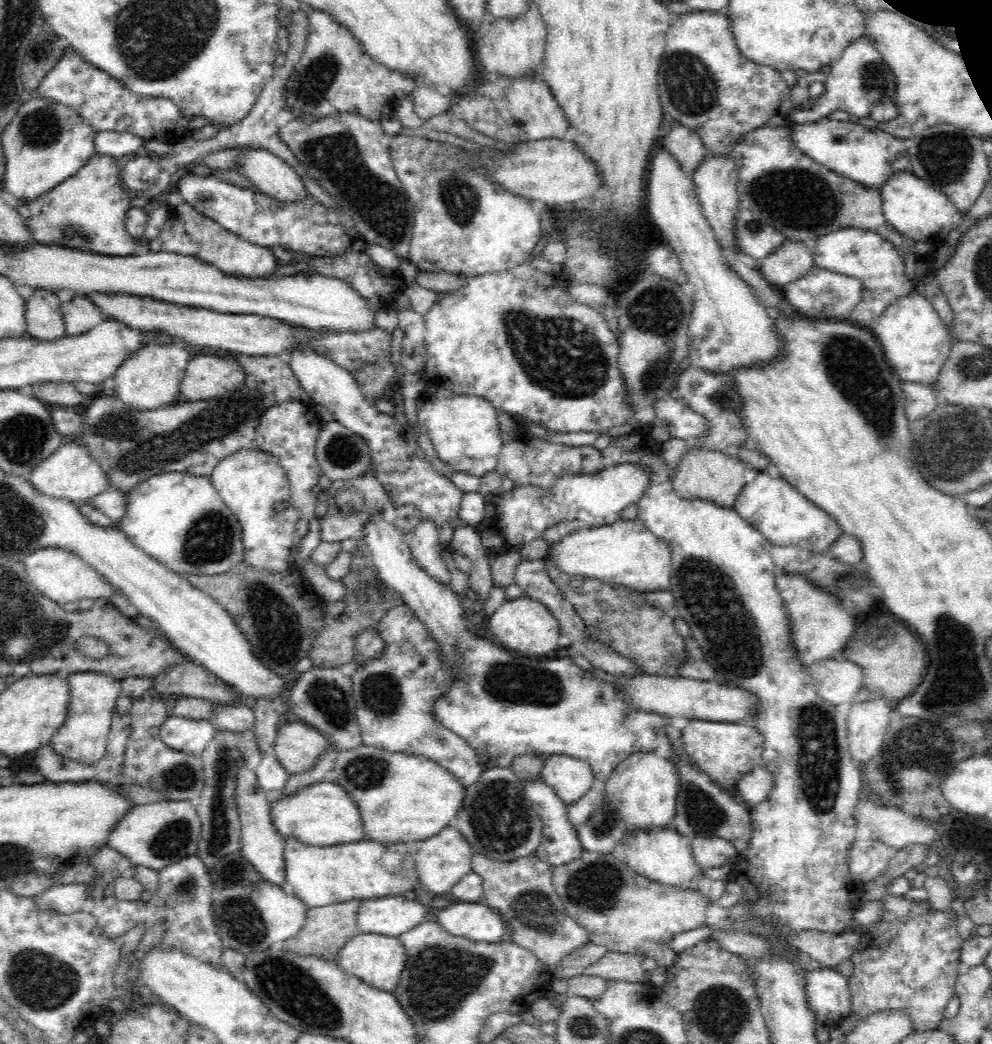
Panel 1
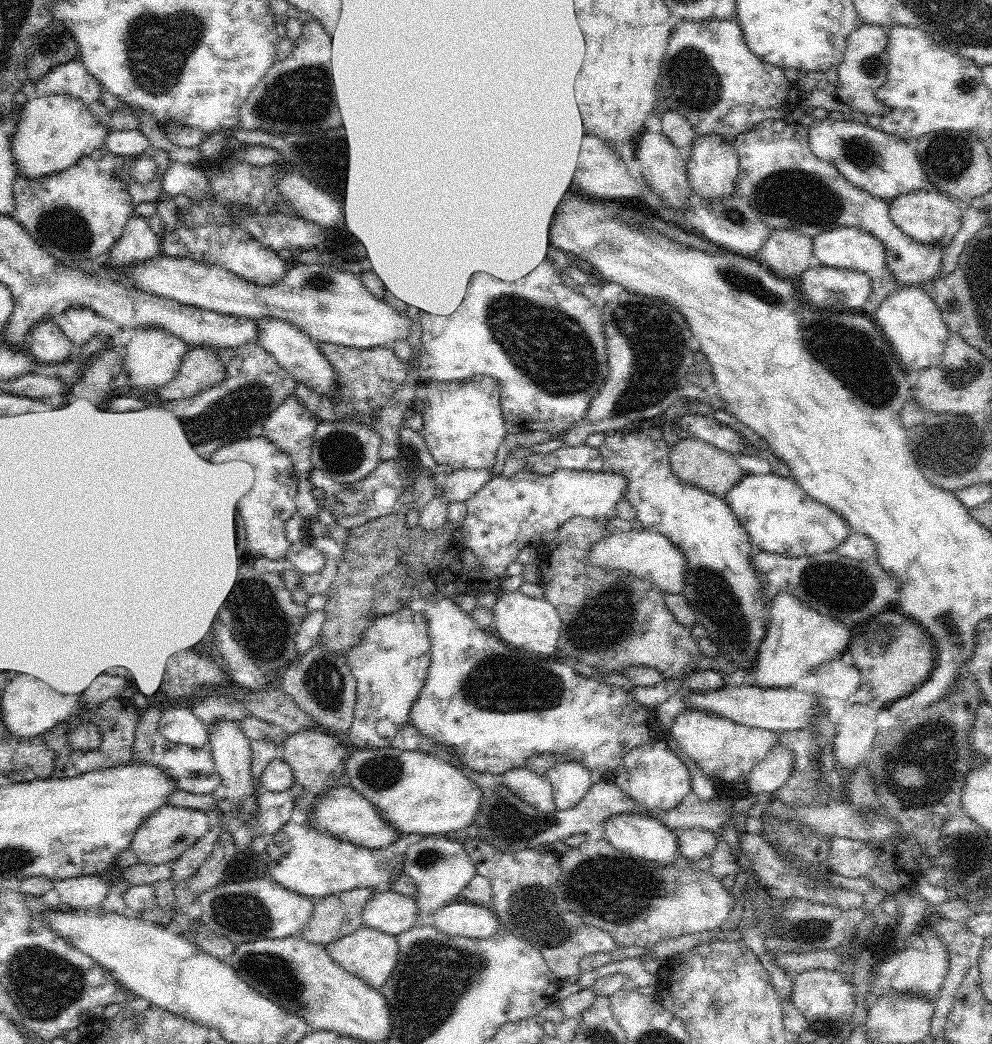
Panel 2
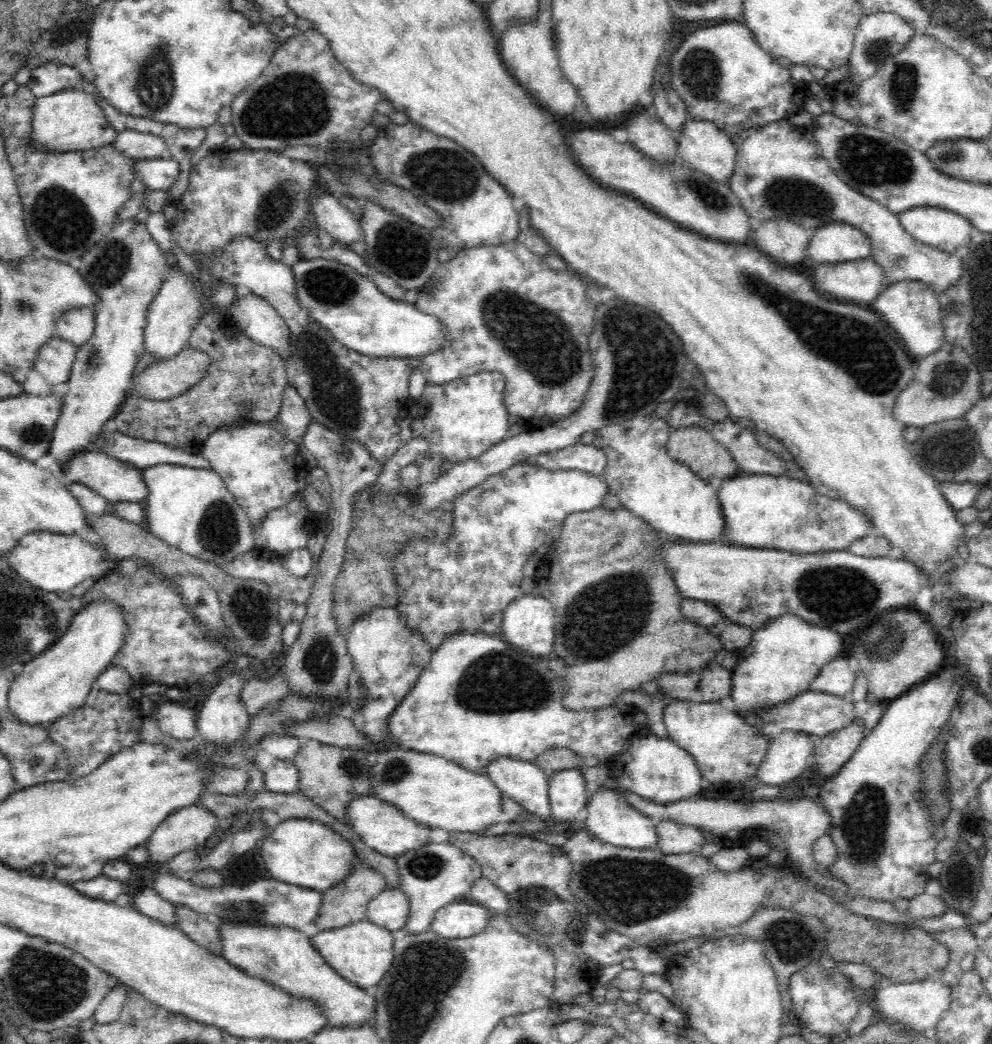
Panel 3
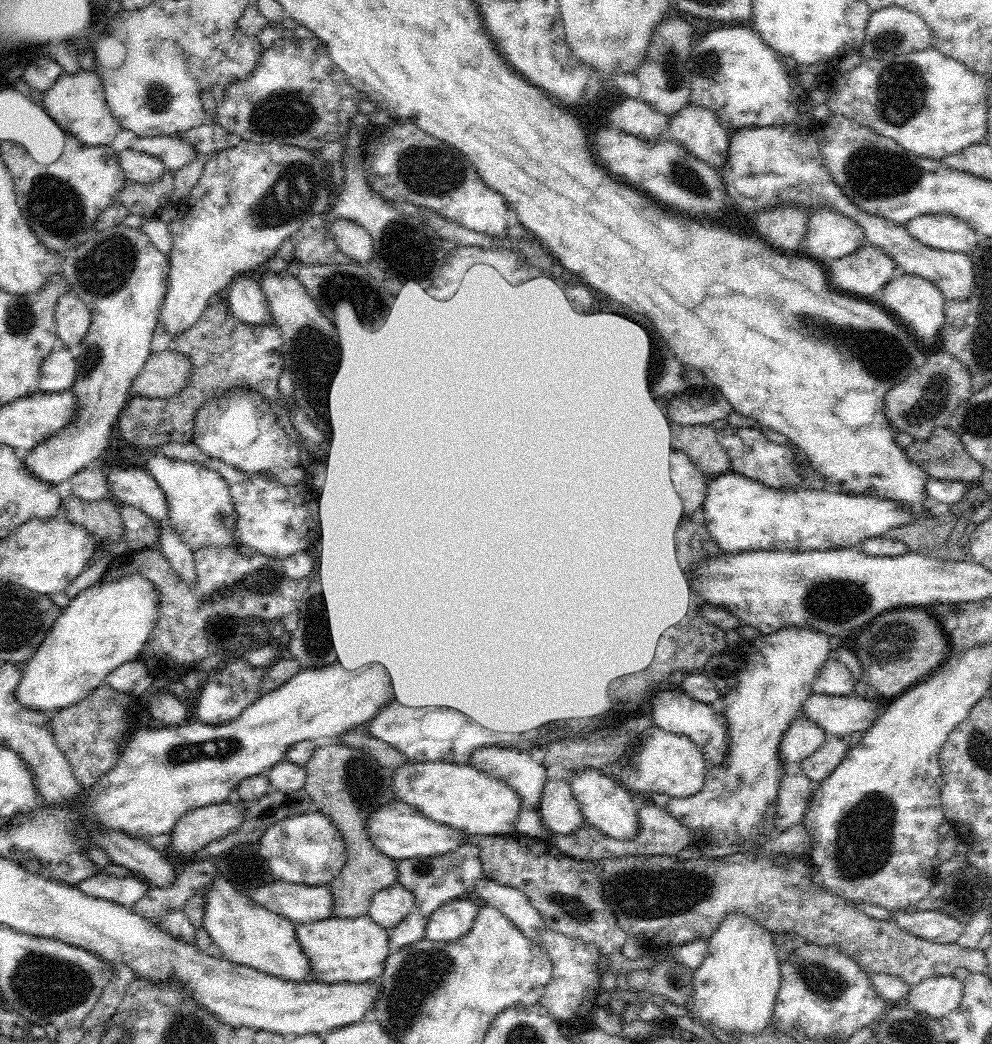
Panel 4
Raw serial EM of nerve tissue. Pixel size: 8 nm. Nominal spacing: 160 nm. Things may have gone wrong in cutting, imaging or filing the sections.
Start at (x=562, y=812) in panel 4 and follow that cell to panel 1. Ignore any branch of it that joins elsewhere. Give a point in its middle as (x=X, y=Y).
(x=570, y=778)

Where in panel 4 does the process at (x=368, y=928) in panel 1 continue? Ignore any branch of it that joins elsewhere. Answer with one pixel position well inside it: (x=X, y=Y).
(x=390, y=907)

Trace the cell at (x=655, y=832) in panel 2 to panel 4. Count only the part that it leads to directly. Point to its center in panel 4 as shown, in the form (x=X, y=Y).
(x=606, y=804)

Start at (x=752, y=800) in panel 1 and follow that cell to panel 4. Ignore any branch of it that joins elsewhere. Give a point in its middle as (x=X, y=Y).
(x=801, y=740)

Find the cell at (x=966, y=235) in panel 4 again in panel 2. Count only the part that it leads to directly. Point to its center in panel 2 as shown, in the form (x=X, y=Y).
(x=926, y=216)

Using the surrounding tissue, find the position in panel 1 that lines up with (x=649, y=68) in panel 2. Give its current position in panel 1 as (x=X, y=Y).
(x=649, y=68)

